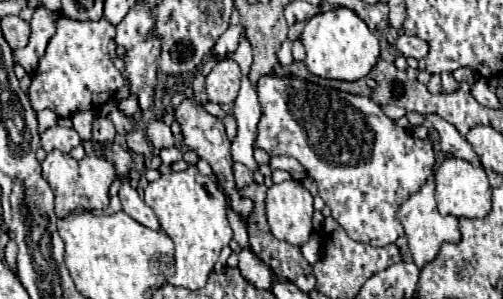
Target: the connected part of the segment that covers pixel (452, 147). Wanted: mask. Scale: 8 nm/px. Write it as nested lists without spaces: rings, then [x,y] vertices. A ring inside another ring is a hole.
[[[426,114],[424,118],[426,118],[426,120],[432,124],[432,128],[440,134],[440,148],[442,148],[446,154],[452,154],[452,156],[456,156],[456,158],[468,160],[472,166],[480,166],[478,156],[474,154],[472,146],[466,142],[466,138],[462,138],[462,136],[458,134],[458,130],[456,130],[450,122],[446,122],[444,118],[440,118],[438,114]]]

